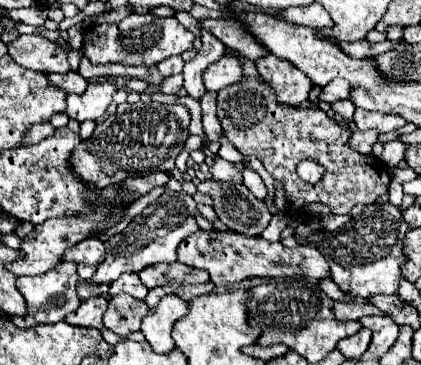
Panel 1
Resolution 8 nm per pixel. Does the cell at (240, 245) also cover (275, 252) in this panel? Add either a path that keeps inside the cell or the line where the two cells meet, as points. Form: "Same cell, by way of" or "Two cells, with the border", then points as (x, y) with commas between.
Same cell, by way of (246, 241)

